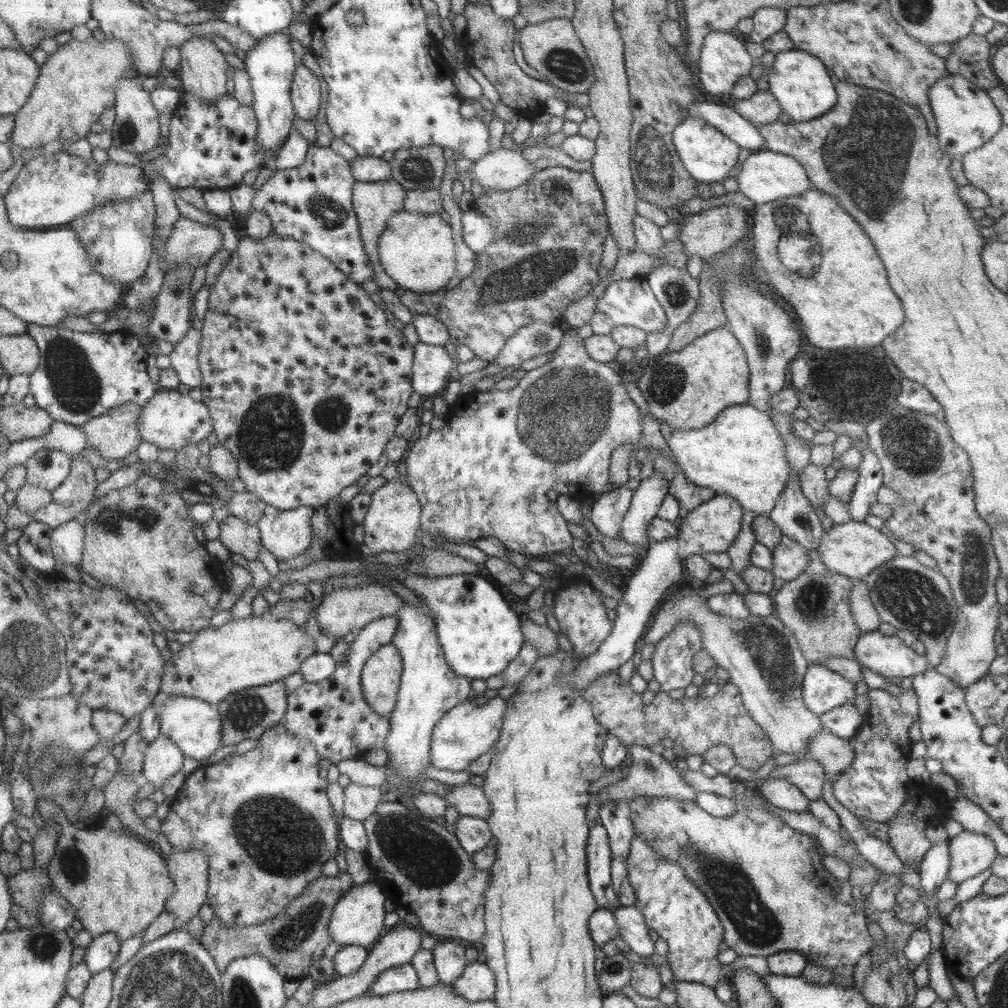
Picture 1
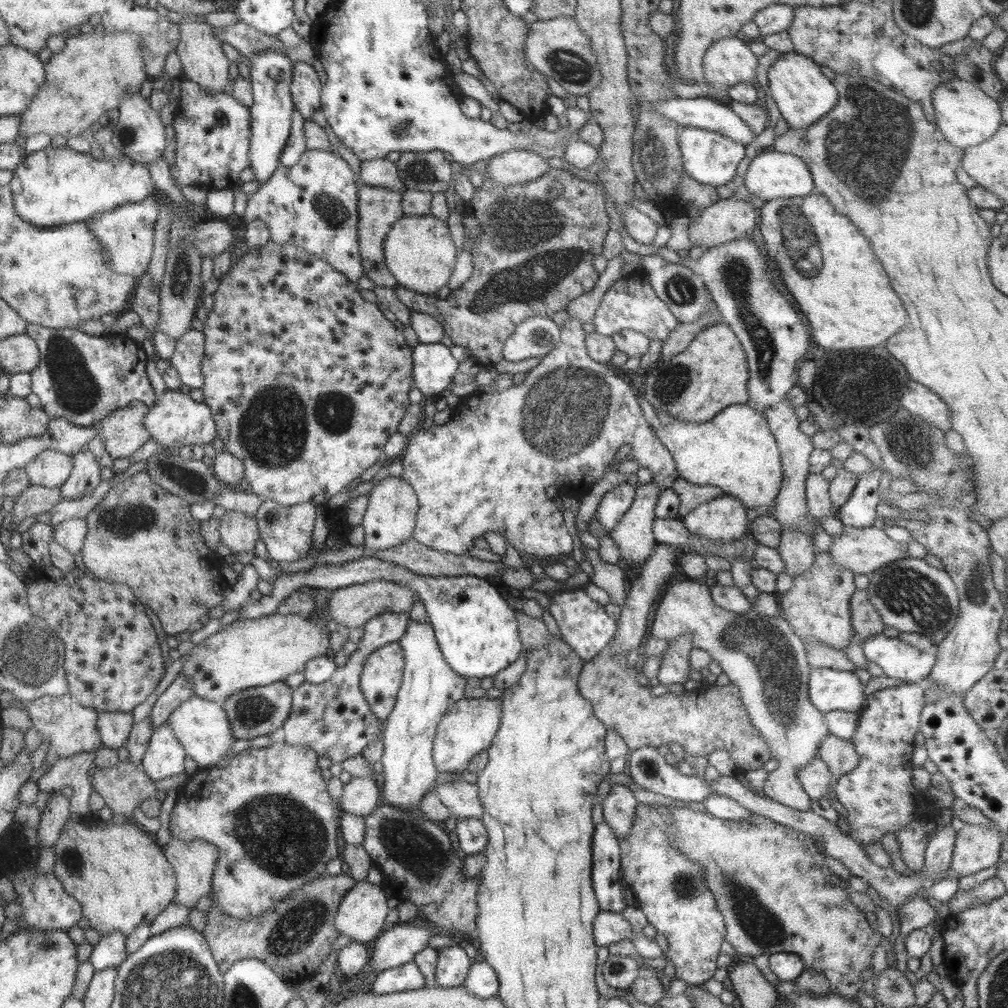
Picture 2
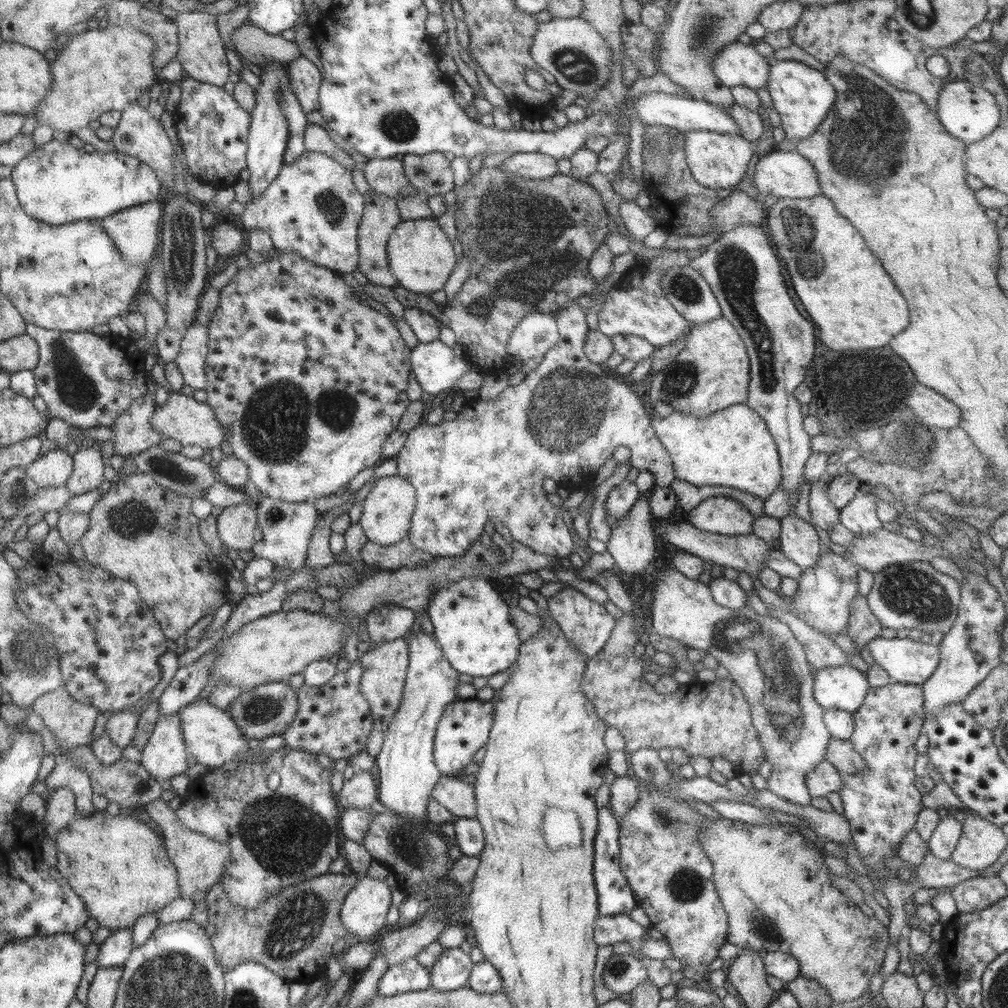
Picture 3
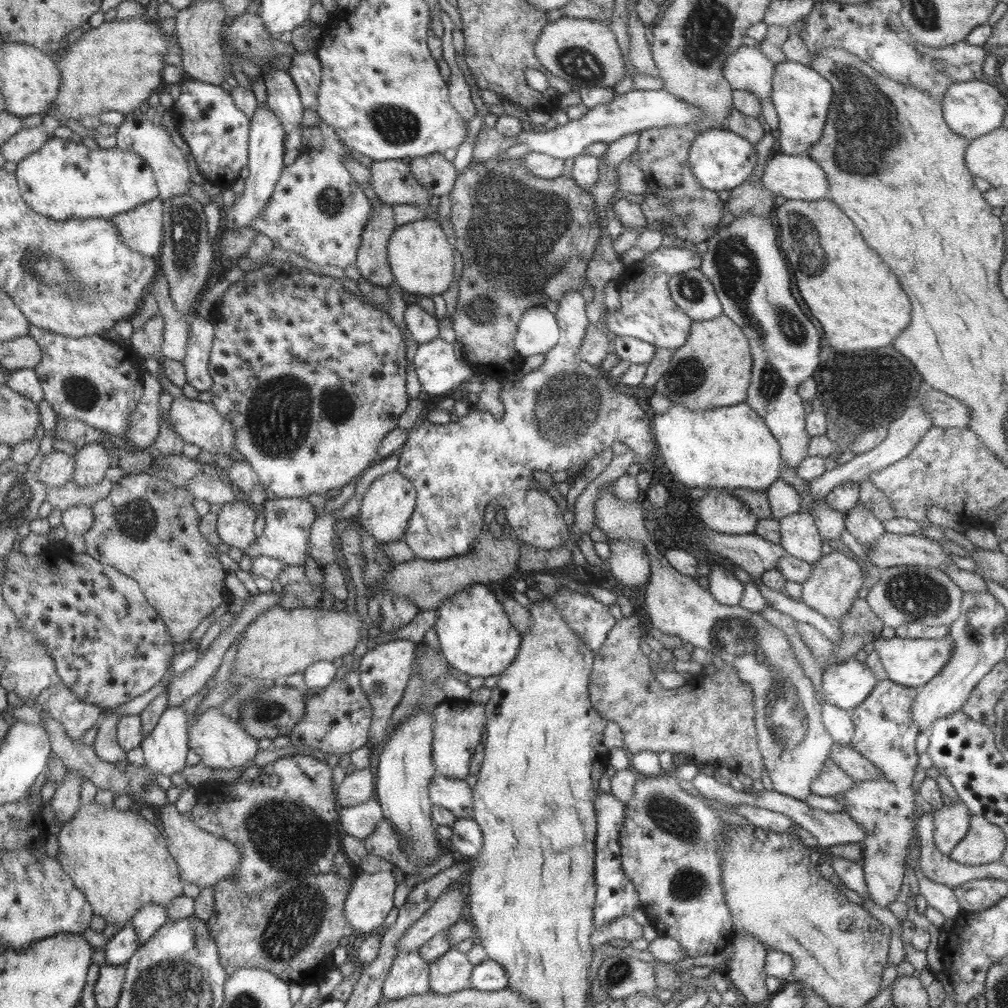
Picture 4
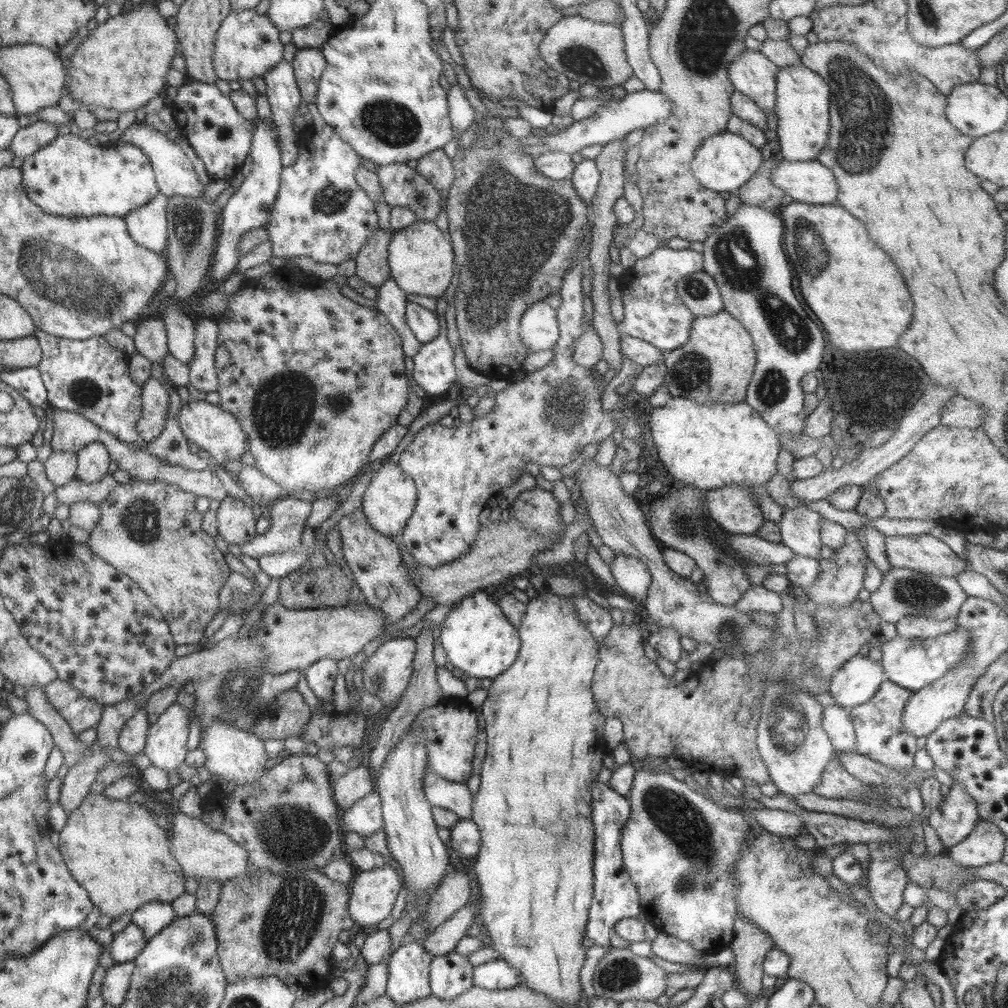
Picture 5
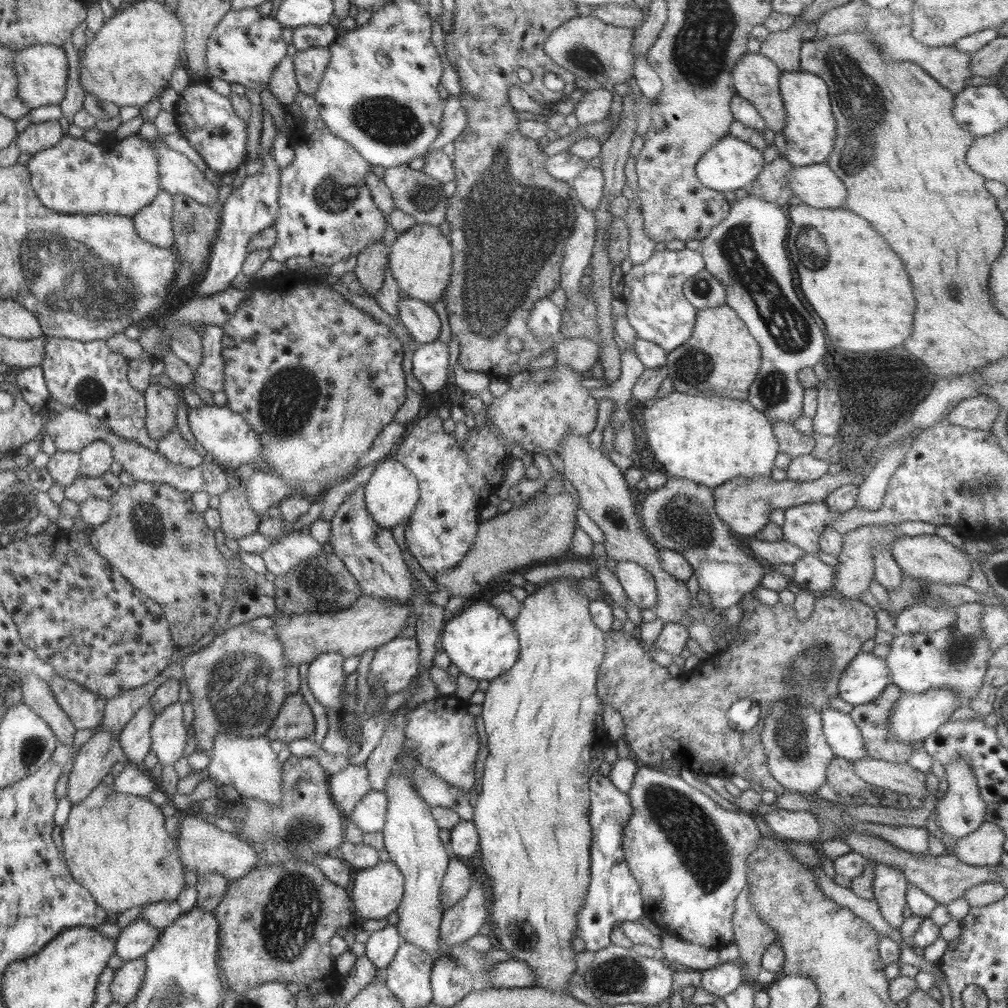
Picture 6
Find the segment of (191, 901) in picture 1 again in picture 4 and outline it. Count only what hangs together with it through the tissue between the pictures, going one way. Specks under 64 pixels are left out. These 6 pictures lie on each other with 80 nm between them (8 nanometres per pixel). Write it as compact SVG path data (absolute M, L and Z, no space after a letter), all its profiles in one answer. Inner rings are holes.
M174 804L160 805L157 809L161 828L168 832L172 853L182 870L183 882L197 884L202 889L214 886L220 880L234 876L235 868L242 863L243 852L239 846L224 838L214 837L210 832L204 832L198 824L195 824L194 820L191 820L190 816L184 812L178 812Z

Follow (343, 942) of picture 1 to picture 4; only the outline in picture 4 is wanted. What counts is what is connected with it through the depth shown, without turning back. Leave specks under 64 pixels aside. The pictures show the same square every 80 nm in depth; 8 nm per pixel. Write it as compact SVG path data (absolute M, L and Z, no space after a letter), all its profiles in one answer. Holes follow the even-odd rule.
M391 872L361 873L352 883L351 894L347 896L345 914L348 922L358 934L373 934L384 924L384 918L394 909L393 896L397 887Z

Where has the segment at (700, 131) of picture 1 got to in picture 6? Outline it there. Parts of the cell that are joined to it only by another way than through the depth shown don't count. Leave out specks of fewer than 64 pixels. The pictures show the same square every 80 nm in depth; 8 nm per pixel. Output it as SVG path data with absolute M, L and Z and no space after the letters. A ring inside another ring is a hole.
M729 134L717 140L700 157L695 164L695 175L704 186L724 193L748 186L760 174L765 164L766 160L764 160L761 150Z

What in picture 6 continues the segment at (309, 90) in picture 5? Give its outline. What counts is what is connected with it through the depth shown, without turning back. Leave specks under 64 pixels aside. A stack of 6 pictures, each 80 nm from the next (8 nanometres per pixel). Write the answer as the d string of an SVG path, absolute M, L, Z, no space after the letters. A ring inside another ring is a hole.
M307 48L297 51L293 57L295 77L304 95L314 95L330 64L331 51L326 48Z

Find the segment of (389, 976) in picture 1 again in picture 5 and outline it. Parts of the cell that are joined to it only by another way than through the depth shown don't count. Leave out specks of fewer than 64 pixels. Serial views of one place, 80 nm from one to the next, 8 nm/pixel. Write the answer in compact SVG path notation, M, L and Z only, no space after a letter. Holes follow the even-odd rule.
M416 940L403 941L389 958L385 994L398 1005L432 995L429 985L432 957Z

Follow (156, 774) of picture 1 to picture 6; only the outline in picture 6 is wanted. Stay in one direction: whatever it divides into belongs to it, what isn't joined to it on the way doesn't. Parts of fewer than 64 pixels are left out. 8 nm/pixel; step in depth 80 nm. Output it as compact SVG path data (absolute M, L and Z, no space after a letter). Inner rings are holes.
M180 701L167 706L153 720L151 729L151 752L159 758L161 765L174 765L184 756L188 730L182 720Z

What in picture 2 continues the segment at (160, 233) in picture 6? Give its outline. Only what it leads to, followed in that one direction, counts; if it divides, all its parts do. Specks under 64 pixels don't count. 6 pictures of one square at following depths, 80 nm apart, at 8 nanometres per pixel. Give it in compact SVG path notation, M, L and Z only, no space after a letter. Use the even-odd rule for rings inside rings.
M150 195L139 203L124 203L118 208L103 214L92 216L86 220L90 231L98 236L99 244L103 245L103 252L106 252L107 260L110 260L111 268L120 274L140 277L146 270L152 256L152 238L155 238L156 220L156 198Z

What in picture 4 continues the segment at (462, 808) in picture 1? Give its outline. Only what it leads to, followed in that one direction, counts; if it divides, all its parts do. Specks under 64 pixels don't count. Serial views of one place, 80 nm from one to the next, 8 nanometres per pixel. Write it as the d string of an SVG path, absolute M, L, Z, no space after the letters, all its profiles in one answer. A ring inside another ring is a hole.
M436 775L428 785L428 794L433 806L452 812L457 819L473 816L473 792L465 780L454 780Z

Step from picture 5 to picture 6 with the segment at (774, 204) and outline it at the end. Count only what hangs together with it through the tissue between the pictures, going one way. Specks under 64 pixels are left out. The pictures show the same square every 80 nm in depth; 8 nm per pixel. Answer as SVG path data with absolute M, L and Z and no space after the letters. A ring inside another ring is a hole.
M780 156L770 163L766 163L760 174L751 182L749 195L759 197L760 200L771 201L779 206L786 205L793 196L787 185L787 174L794 167L785 156Z

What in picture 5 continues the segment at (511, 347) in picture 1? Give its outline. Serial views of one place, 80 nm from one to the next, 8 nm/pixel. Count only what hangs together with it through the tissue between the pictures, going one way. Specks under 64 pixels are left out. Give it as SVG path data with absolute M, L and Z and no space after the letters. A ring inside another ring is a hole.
M537 301L521 319L519 338L530 353L550 350L559 340L557 310L546 302Z

